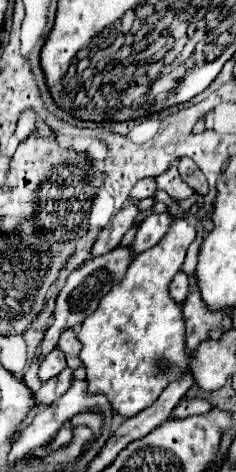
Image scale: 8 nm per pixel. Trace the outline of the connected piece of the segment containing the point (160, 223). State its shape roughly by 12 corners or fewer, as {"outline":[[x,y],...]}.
{"outline":[[168,212],[150,214],[132,242],[134,254],[156,246],[170,230]]}

